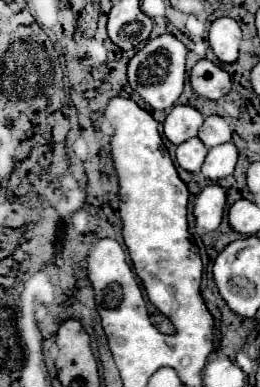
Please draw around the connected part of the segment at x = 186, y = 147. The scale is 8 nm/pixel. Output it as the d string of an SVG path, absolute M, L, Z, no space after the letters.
M191 137L177 147L175 157L177 157L177 163L183 169L187 169L191 173L197 173L203 165L205 157L207 157L207 147L205 147L205 143L201 143L199 137Z

